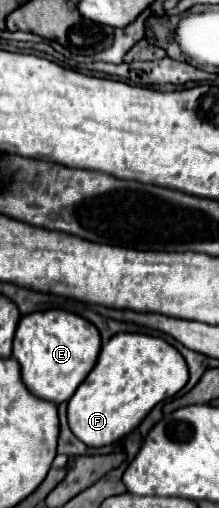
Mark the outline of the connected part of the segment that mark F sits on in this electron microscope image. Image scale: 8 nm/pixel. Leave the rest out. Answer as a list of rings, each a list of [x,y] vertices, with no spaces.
[[[118,333],[102,347],[96,367],[68,401],[70,429],[88,447],[110,445],[134,431],[154,405],[176,395],[186,383],[188,367],[184,357],[162,337]]]

